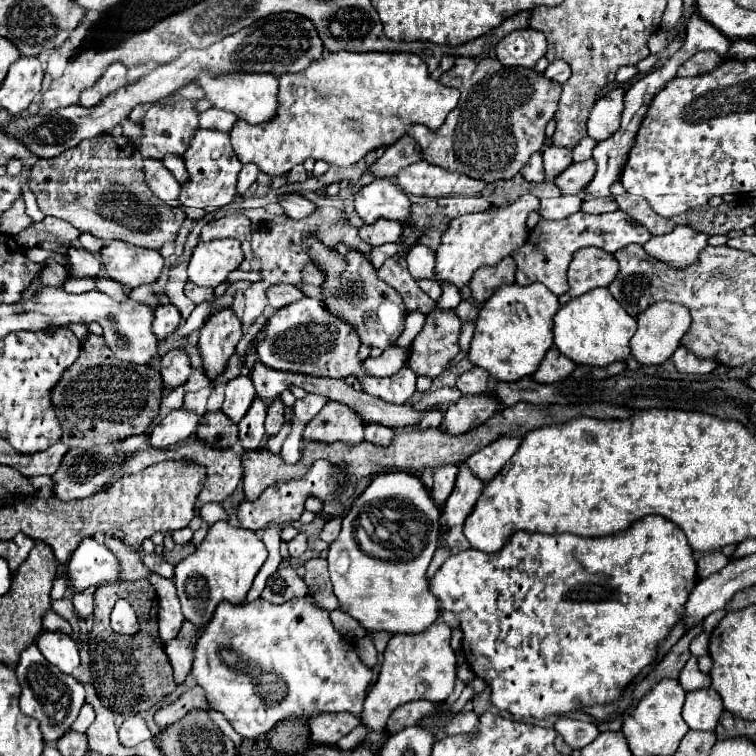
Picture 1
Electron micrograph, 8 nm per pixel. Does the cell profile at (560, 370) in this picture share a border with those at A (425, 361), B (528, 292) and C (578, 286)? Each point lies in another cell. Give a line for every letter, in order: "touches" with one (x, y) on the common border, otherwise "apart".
A: apart
B: touches (541, 361)
C: apart

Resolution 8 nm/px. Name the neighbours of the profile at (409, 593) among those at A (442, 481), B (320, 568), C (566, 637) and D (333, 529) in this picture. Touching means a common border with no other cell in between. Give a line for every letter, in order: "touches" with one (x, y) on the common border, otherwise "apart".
A: touches (433, 500)
B: touches (327, 565)
C: touches (433, 595)
D: touches (339, 531)

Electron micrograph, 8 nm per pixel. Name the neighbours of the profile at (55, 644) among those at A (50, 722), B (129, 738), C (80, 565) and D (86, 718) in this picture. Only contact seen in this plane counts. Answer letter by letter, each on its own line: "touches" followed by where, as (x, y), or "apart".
A: touches (49, 661)
B: apart
C: apart
D: apart

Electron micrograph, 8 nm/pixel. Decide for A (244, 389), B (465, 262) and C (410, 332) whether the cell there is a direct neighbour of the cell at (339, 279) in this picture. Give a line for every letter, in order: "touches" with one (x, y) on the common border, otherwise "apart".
A: apart
B: apart
C: touches (402, 330)

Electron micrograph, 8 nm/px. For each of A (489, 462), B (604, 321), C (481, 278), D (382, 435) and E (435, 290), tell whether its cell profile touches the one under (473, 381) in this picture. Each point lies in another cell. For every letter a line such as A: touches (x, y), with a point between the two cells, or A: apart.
A: apart
B: apart
C: apart
D: apart
E: apart

